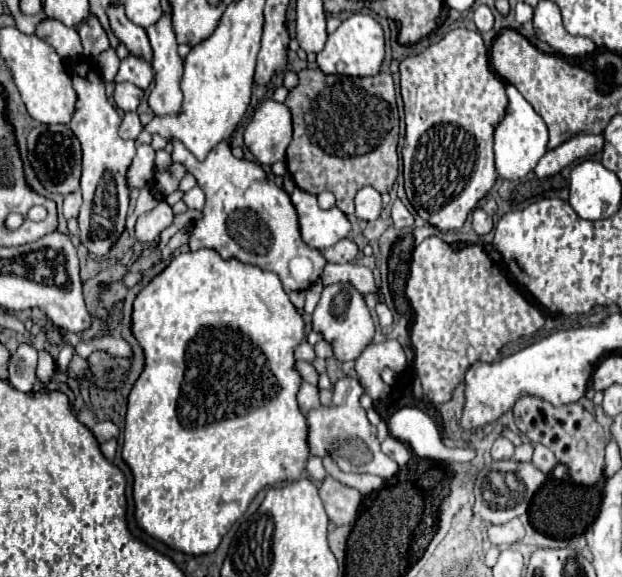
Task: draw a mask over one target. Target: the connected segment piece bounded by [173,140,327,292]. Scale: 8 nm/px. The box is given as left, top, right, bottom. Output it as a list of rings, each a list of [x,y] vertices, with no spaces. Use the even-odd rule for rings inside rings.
[[[173,140],[173,162],[183,164],[185,170],[195,176],[197,186],[205,192],[205,206],[201,212],[203,216],[193,224],[189,236],[189,248],[193,252],[199,248],[211,248],[217,250],[217,254],[225,260],[237,258],[239,262],[275,272],[287,292],[307,288],[307,284],[295,282],[289,274],[289,260],[295,256],[307,256],[313,260],[311,282],[321,276],[327,264],[325,256],[301,240],[297,210],[289,194],[269,180],[267,172],[259,164],[235,158],[227,142],[221,142],[203,162],[199,162],[177,140]]]

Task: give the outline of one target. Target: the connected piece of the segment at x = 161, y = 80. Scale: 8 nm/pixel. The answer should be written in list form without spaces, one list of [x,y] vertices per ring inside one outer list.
[[[163,14],[159,22],[147,28],[147,36],[151,40],[155,60],[155,88],[149,94],[149,106],[155,114],[175,114],[181,110],[181,74],[183,60],[177,54],[177,40],[171,26],[171,14]]]

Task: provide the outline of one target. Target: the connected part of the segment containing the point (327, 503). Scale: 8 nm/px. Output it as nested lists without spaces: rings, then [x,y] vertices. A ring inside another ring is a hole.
[[[327,476],[319,488],[319,496],[331,522],[335,522],[337,526],[353,524],[353,518],[357,516],[357,508],[361,502],[361,494],[355,488],[349,488],[337,482],[335,478]]]

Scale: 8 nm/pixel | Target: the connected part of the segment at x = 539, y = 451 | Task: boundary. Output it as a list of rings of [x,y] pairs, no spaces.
[[[535,444],[535,454],[533,454],[533,460],[531,460],[543,474],[551,474],[553,468],[557,466],[557,458],[553,456],[553,452],[543,446],[543,444]]]

